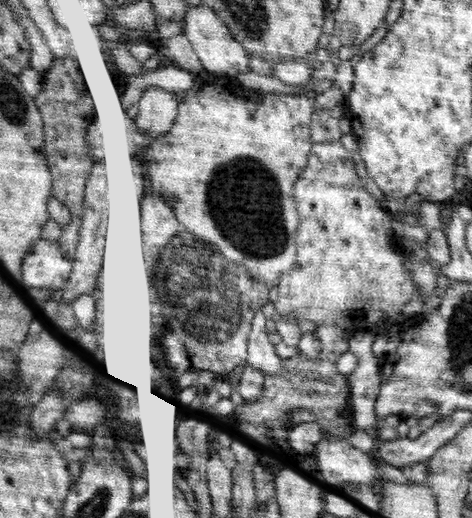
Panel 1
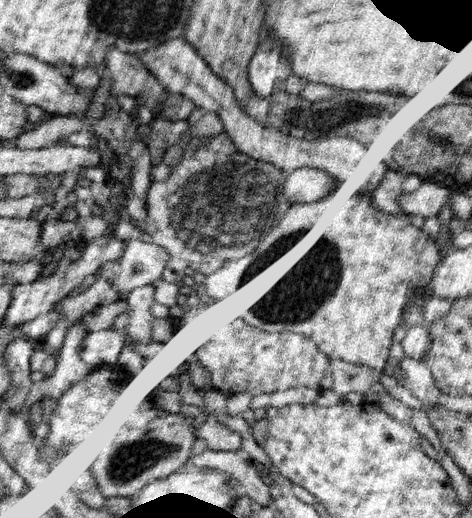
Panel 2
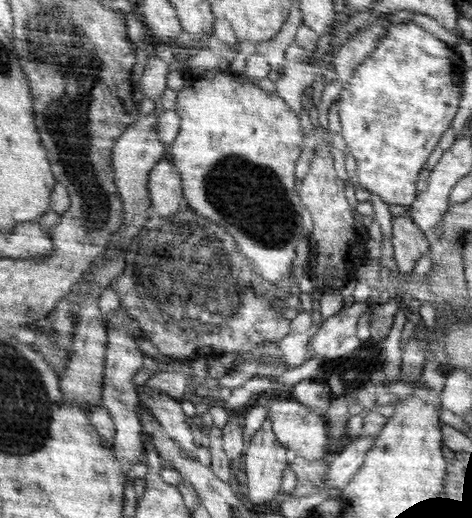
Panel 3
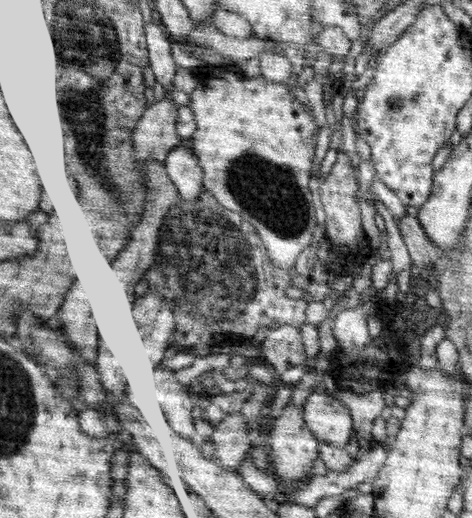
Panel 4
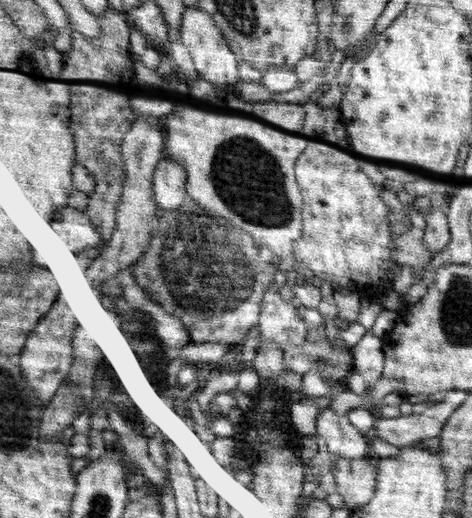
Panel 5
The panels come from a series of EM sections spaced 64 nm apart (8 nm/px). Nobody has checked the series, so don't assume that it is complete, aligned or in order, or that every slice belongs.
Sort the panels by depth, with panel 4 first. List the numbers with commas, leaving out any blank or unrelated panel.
4, 3, 2, 5, 1

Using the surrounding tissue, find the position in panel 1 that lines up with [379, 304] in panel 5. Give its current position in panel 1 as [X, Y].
[377, 327]

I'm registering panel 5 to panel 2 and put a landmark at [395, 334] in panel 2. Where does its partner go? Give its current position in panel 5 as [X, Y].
[271, 101]

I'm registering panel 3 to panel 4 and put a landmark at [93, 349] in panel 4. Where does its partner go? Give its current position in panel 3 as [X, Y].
[98, 343]

